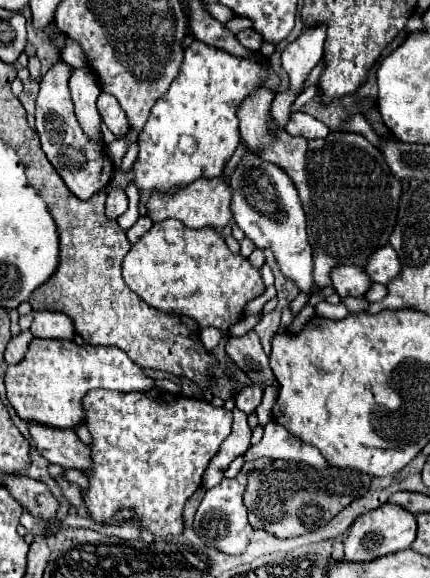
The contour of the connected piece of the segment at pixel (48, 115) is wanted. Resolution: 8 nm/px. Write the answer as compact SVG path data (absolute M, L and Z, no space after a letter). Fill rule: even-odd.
M59 60L55 62L45 76L41 76L41 90L37 96L37 134L41 138L43 152L47 154L49 162L55 166L57 174L63 178L67 188L79 198L89 200L95 192L105 188L113 176L111 162L107 162L107 152L101 146L95 146L81 130L75 112L73 102L69 94L69 76L73 72L73 66L67 66L67 62Z

